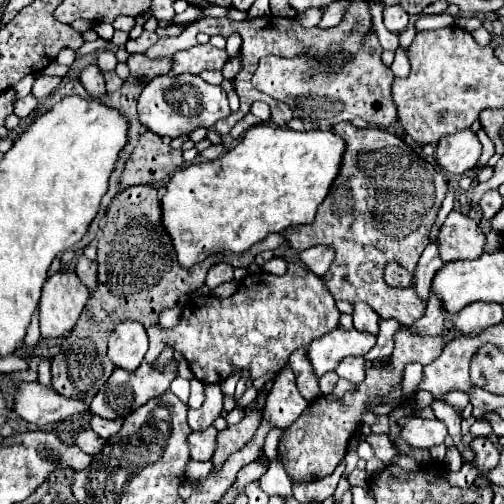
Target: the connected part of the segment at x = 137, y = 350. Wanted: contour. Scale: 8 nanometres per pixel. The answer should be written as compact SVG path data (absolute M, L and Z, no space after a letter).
M122 321L110 333L108 357L116 367L122 367L128 371L138 369L146 351L148 351L148 335L142 323Z

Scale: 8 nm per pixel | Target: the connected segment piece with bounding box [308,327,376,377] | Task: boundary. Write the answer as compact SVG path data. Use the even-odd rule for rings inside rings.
M336 327L320 339L314 339L308 345L308 357L312 361L314 373L322 377L328 371L334 371L336 365L348 355L366 355L376 345L376 337L358 331L358 329L342 329Z

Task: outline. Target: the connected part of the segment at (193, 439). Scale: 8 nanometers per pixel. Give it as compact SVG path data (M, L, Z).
M208 427L204 431L192 431L188 437L190 457L194 461L210 461L216 449L216 435L218 435L218 429L214 427Z

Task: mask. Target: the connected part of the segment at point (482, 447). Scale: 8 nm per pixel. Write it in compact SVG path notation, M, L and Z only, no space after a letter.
M476 437L472 441L472 447L476 451L476 467L480 471L490 471L498 465L500 459L500 451L490 443L488 437Z

